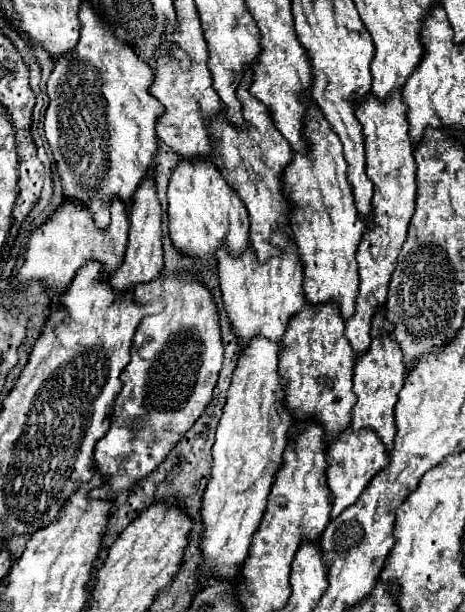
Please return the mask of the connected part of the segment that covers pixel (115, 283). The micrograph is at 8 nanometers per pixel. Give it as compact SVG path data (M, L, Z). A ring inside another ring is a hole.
M144 178L142 184L136 188L132 206L130 206L130 236L128 236L128 246L124 254L124 262L120 268L110 276L110 286L116 290L116 294L124 294L126 290L132 290L132 286L140 282L150 282L154 280L162 266L162 210L160 202L156 198L156 182L154 178Z

